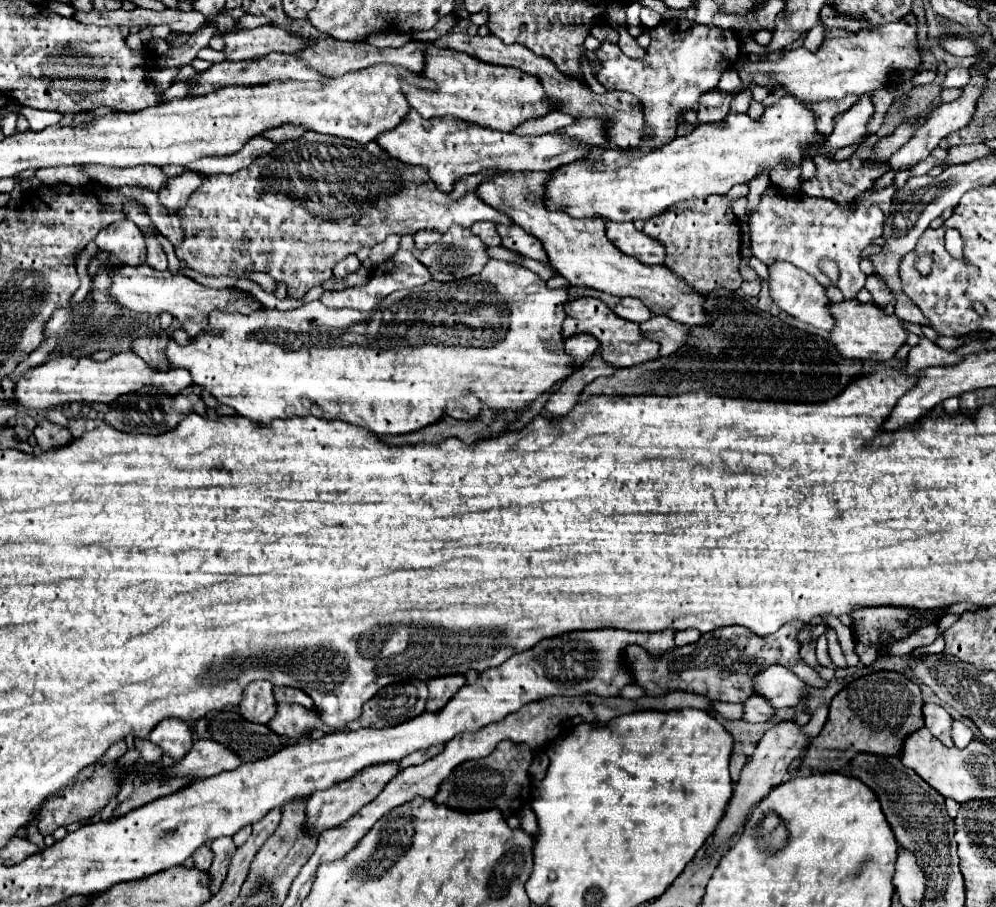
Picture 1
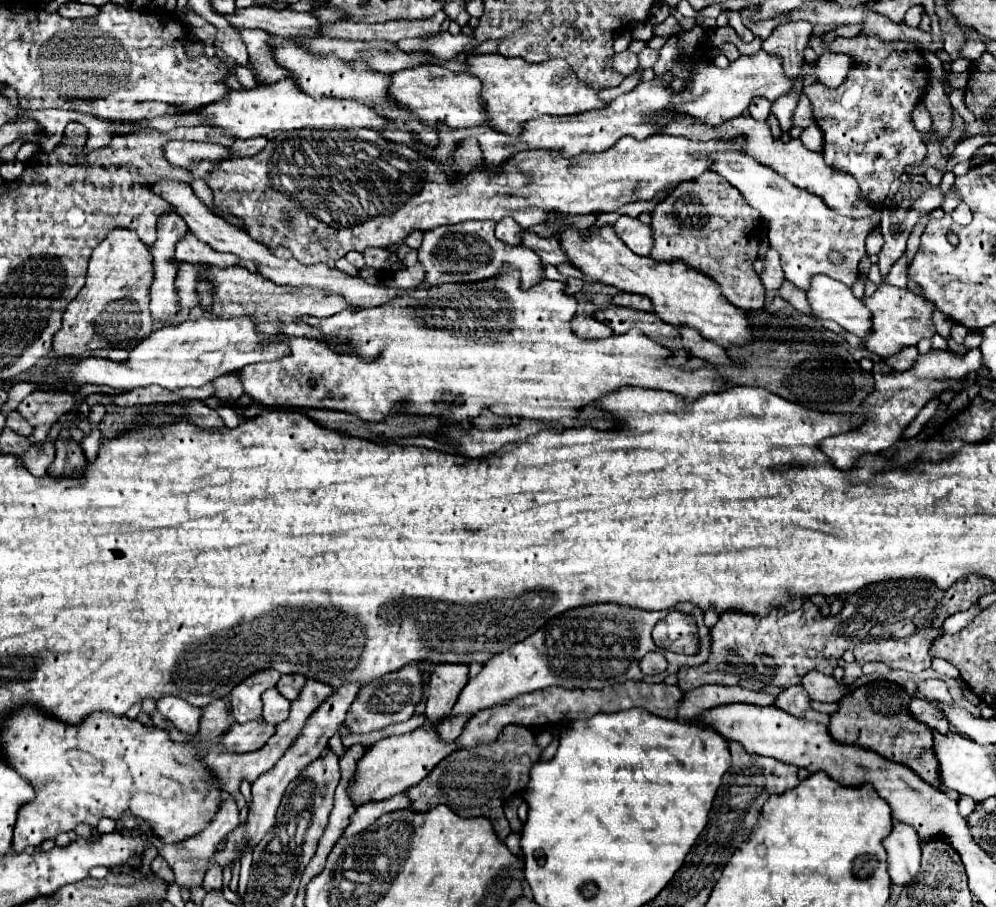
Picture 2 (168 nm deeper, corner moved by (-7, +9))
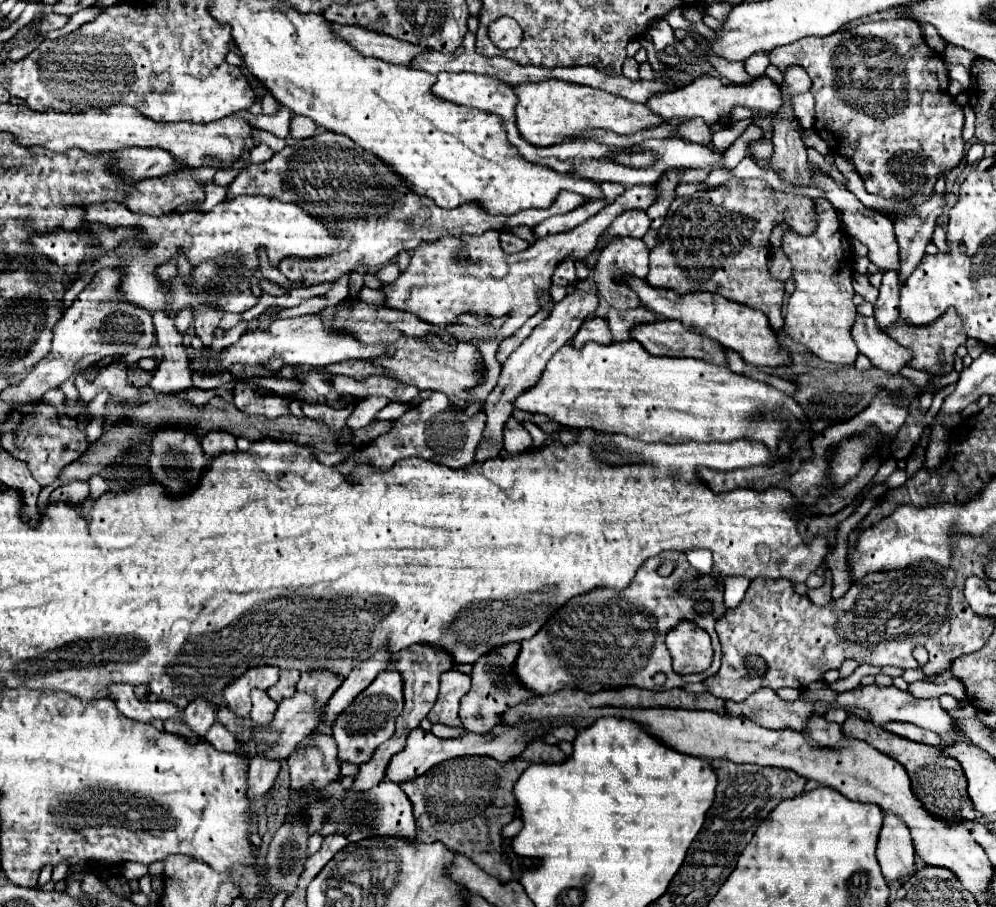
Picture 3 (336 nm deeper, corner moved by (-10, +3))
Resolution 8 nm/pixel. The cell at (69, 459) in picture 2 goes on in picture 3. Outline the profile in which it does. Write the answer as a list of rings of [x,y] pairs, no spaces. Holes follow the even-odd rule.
[[[71,482],[67,486],[61,486],[51,492],[51,502],[69,502],[69,504],[81,504],[89,496],[89,484],[87,482]]]

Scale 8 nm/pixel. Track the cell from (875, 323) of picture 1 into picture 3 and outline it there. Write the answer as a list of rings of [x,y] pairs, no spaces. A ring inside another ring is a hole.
[[[949,308],[945,312],[945,316],[941,316],[937,322],[933,322],[931,326],[923,326],[923,328],[915,328],[915,326],[891,326],[887,330],[889,336],[893,336],[893,340],[897,340],[897,344],[913,350],[915,354],[915,360],[911,362],[911,368],[917,368],[917,370],[923,370],[931,376],[943,376],[947,372],[953,370],[953,364],[955,364],[955,350],[965,344],[967,336],[965,336],[965,330],[961,328],[961,318],[959,314]]]

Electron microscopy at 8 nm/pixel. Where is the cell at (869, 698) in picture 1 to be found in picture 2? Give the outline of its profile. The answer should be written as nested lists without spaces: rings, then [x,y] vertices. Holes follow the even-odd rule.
[[[876,680],[866,686],[860,686],[838,702],[838,712],[830,716],[828,734],[832,740],[848,746],[860,746],[872,750],[888,760],[906,764],[912,768],[922,780],[932,786],[940,786],[938,778],[938,760],[932,752],[932,732],[924,722],[918,722],[910,716],[906,706],[910,704],[912,696],[898,684],[888,680]]]

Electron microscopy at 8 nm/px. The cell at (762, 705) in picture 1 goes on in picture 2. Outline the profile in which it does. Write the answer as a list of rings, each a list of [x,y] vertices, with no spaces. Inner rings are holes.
[[[790,686],[786,690],[782,690],[776,700],[774,700],[774,706],[788,712],[790,716],[794,718],[802,718],[802,720],[816,720],[816,722],[822,722],[822,724],[828,724],[828,714],[822,714],[822,712],[814,712],[810,708],[810,698],[806,694],[806,690],[802,686]]]

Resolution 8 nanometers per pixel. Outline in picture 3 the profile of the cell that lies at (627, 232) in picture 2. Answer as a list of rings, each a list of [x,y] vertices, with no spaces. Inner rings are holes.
[[[617,238],[613,244],[609,244],[599,254],[599,260],[597,260],[595,270],[593,270],[595,272],[593,280],[597,284],[599,294],[607,300],[609,306],[613,306],[617,310],[629,310],[629,308],[637,308],[641,304],[641,300],[637,300],[637,294],[629,288],[627,278],[635,276],[635,278],[645,280],[647,272],[649,272],[647,260],[649,260],[649,250],[643,244],[643,240],[637,240],[637,238]]]

